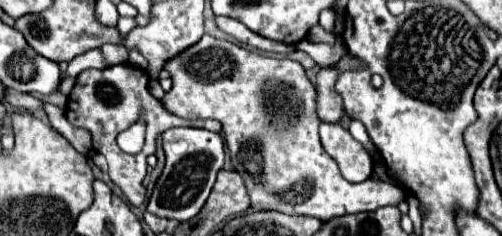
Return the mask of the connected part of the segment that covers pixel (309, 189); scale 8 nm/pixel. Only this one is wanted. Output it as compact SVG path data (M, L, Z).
M208 34L188 50L184 50L178 58L166 64L166 70L172 74L172 90L162 96L162 106L168 112L186 118L212 118L222 124L224 140L234 164L234 170L244 178L246 188L250 192L254 210L276 210L284 214L302 214L314 216L318 220L330 220L334 216L356 214L356 212L372 212L382 206L396 206L404 192L382 180L368 178L366 182L352 184L338 176L338 164L328 156L328 152L320 144L318 136L318 114L316 114L316 90L312 82L306 78L304 68L288 58L270 58L250 50L244 50L228 40L218 40Z

